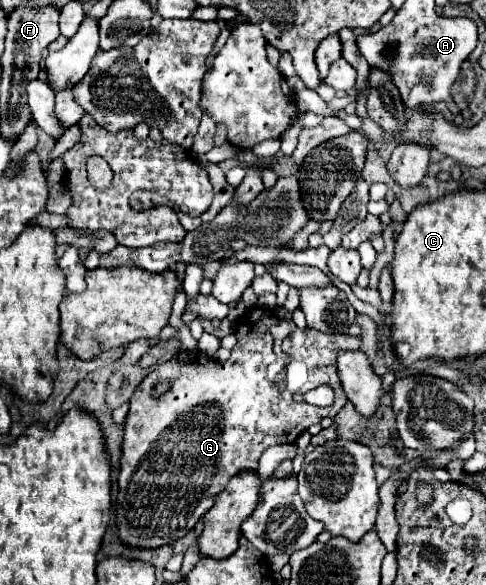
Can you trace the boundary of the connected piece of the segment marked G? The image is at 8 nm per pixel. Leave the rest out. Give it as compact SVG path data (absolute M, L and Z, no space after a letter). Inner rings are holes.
M256 306L250 308L238 322L236 322L236 332L234 336L238 338L238 344L232 348L232 354L226 362L214 362L208 360L208 356L204 352L190 352L190 354L178 354L162 364L158 364L146 378L144 382L136 388L136 394L130 398L130 410L124 422L124 446L122 446L122 464L120 464L120 476L118 476L118 508L116 508L116 526L118 526L118 534L120 540L128 546L136 546L136 548L158 548L164 544L172 544L174 540L182 538L190 528L196 526L196 522L214 506L214 498L224 490L224 486L230 482L230 478L242 470L256 470L258 468L258 458L262 456L262 452L270 446L278 446L278 444L294 444L296 438L308 430L308 426L318 424L324 416L334 418L338 414L338 410L346 404L346 394L340 388L340 376L336 370L336 358L340 354L340 350L358 350L360 348L360 336L348 336L348 334L322 334L322 332L312 332L310 328L300 330L294 320L282 320L278 316L272 316L270 310ZM160 380L168 380L170 388L168 392L154 396L154 382ZM320 384L330 384L336 392L336 400L330 408L318 408L312 406L308 402L294 402L294 394L304 394L314 390Z

